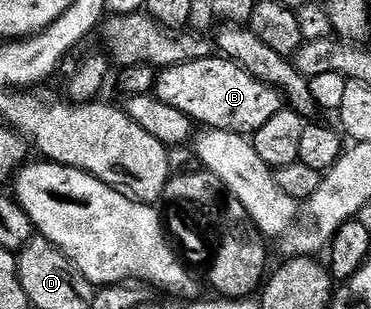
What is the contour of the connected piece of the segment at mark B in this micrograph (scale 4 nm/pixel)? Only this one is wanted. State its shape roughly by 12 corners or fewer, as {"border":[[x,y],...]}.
{"border":[[206,56],[203,114],[249,138],[283,108],[278,89]]}

